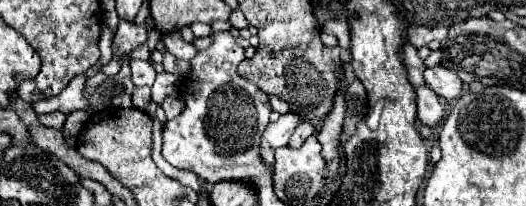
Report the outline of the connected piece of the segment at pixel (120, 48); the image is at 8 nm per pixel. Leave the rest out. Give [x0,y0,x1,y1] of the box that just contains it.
[112,20,148,60]

